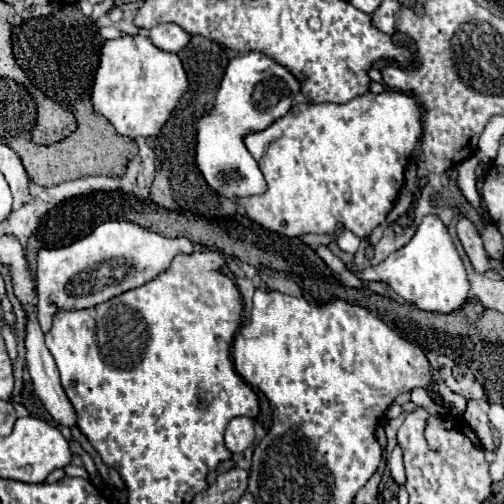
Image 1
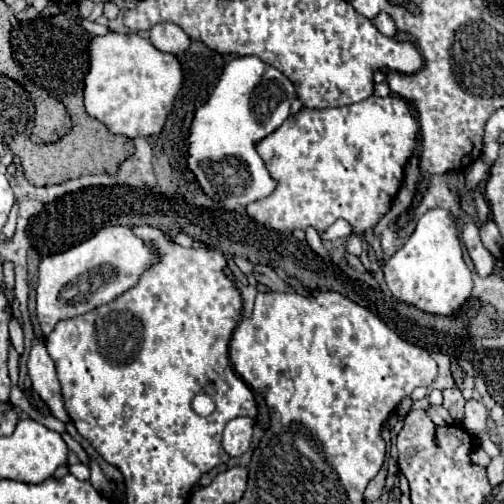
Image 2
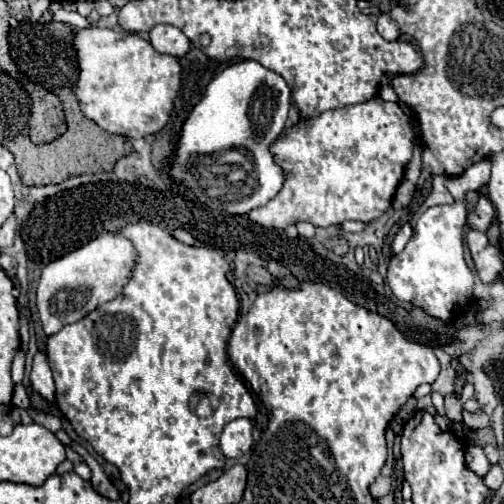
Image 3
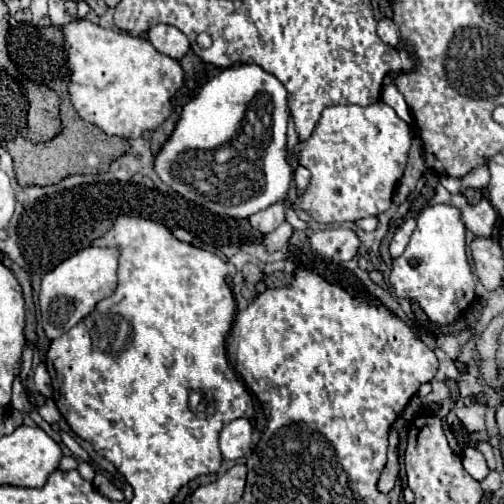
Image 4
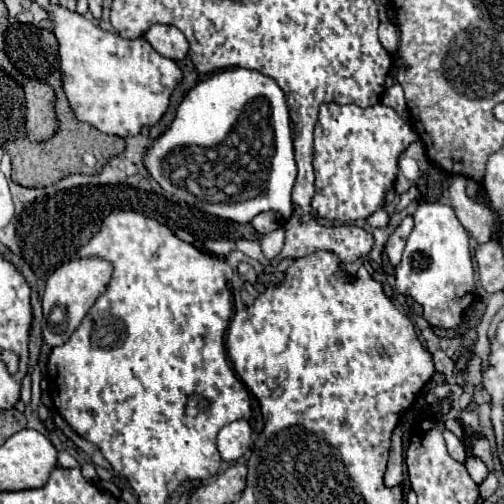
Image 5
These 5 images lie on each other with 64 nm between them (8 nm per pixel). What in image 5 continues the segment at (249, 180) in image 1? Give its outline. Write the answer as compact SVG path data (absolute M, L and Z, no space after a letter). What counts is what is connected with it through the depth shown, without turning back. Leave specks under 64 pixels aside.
M230 68L216 72L214 76L198 82L184 96L172 124L146 148L144 166L168 194L212 216L248 224L254 216L274 210L288 218L292 214L290 194L298 166L294 160L290 114L284 92L272 78L256 70Z

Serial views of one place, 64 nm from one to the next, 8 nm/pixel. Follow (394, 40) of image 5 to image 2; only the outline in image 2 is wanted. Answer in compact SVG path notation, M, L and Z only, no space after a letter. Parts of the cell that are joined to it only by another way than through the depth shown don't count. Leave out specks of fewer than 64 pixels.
M380 12L380 14L374 18L374 24L376 24L376 28L378 28L384 36L388 36L388 38L392 38L392 36L396 34L396 24L394 24L394 20L392 20L386 12Z

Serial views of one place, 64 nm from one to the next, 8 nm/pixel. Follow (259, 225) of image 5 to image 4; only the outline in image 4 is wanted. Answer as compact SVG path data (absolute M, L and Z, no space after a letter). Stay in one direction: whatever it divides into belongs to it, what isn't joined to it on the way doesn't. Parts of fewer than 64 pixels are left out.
M288 202L288 204L272 204L272 206L268 206L266 210L256 212L256 214L250 216L248 220L250 220L252 228L260 230L262 234L268 234L268 232L276 230L276 228L282 224L284 212L286 212L288 208L290 208L290 202Z

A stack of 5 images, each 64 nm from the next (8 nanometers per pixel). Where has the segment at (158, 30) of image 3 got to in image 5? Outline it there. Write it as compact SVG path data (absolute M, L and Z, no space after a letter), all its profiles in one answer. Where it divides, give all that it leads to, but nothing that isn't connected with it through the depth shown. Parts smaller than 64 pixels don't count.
M154 24L146 36L144 36L152 48L170 58L170 60L176 60L180 62L186 54L188 54L188 40L186 36L176 28L176 26L164 26L164 24Z

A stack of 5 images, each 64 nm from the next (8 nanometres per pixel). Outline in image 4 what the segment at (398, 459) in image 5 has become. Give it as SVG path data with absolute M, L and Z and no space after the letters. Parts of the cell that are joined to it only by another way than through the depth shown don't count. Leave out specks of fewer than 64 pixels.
M391 428L389 432L388 441L386 468L378 480L380 492L390 492L398 480L398 474L400 474L400 468L398 468L398 432L394 428Z

